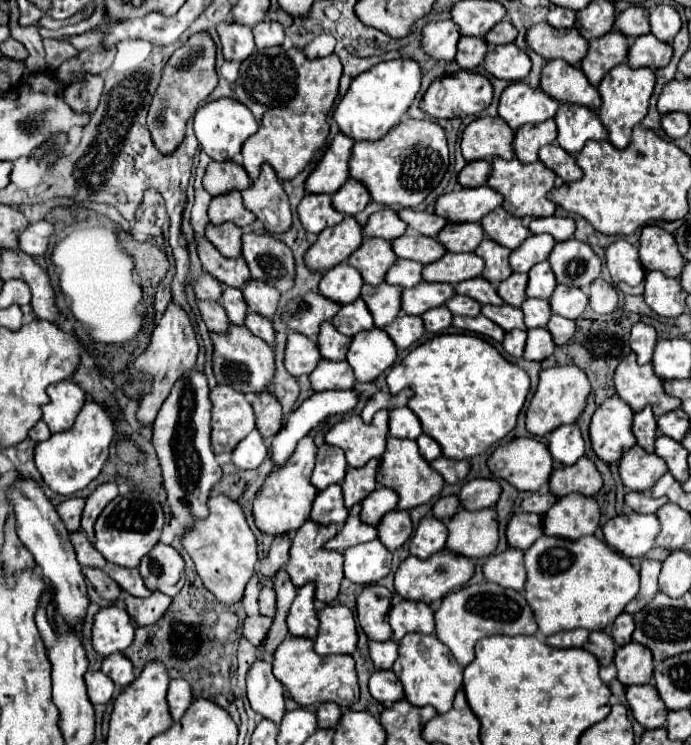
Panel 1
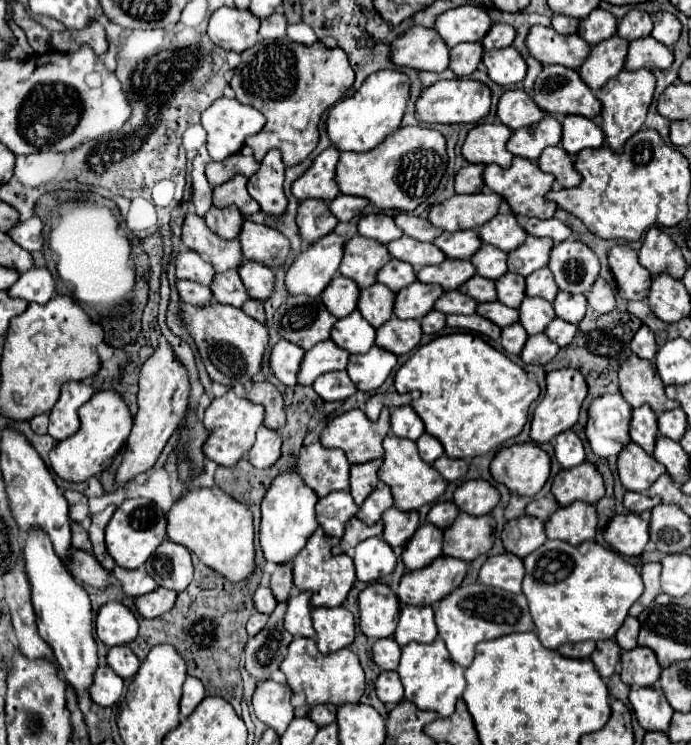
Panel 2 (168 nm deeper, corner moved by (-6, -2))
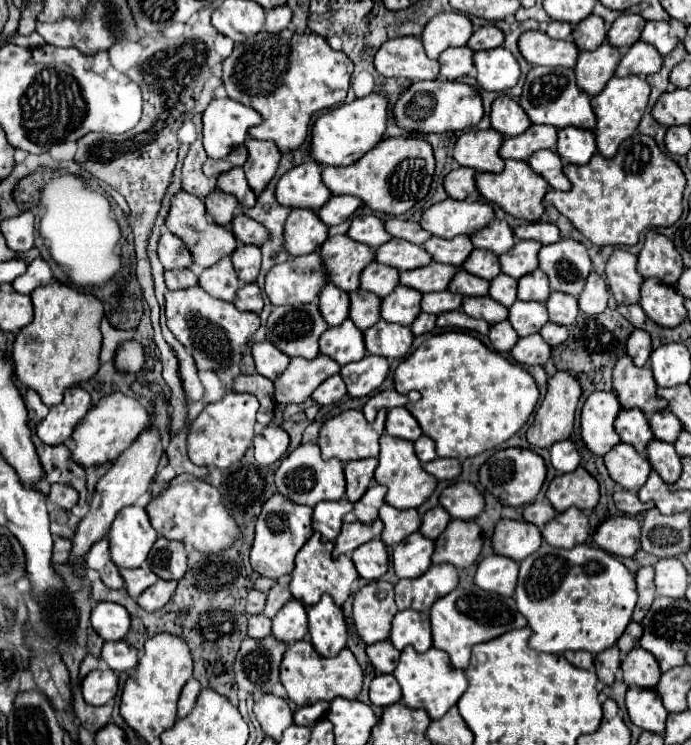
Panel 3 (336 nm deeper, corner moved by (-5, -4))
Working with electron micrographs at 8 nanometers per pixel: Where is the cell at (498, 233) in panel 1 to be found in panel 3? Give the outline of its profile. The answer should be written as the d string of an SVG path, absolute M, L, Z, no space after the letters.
M494 219L488 227L484 227L472 235L472 243L474 243L474 247L488 249L488 251L494 251L496 255L502 255L502 253L510 251L510 247L516 245L516 239L514 239L512 227L506 221Z

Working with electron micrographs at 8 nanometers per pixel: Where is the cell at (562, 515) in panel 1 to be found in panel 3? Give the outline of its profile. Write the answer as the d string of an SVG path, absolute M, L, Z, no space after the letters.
M570 507L564 513L558 513L550 523L544 525L542 537L552 547L570 549L574 545L586 543L590 535L588 517L578 507Z

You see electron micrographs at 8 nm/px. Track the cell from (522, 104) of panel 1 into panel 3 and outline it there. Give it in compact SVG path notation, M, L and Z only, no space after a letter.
M500 95L494 99L490 119L492 119L492 127L506 137L520 135L532 125L530 119L526 119L522 107L518 107L518 101L514 101L508 95Z

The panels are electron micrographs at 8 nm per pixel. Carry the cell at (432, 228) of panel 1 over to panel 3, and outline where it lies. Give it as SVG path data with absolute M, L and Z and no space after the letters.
M388 219L386 221L386 231L394 237L400 237L400 239L406 239L410 243L416 243L416 245L424 245L426 239L430 239L432 235L428 231L424 231L420 227L420 223L416 221L400 221L400 219Z

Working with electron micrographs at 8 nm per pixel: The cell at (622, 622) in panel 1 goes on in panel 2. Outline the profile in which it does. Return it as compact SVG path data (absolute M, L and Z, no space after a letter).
M627 617L619 633L615 635L621 649L635 649L637 647L637 635L639 635L639 621L635 617Z

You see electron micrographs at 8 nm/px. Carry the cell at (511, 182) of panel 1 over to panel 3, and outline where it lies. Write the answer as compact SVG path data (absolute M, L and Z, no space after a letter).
M508 159L502 173L476 173L476 187L486 197L486 201L500 205L512 217L526 219L526 221L538 221L544 213L542 199L548 191L548 183L538 173L534 173L526 161Z

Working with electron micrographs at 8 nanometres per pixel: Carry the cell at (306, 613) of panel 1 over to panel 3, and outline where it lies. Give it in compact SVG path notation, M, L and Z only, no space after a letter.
M290 599L272 619L272 633L284 643L294 643L308 637L306 607L298 599Z

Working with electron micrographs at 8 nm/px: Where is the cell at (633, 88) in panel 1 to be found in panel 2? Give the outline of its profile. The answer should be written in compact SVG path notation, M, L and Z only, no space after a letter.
M623 69L617 77L613 77L611 81L607 81L607 87L603 85L597 91L597 99L603 105L601 111L603 111L605 145L613 153L621 153L625 141L643 127L645 117L647 117L647 109L649 109L651 99L653 99L653 91L655 91L655 77L647 69L639 69L639 71L627 71L627 69Z

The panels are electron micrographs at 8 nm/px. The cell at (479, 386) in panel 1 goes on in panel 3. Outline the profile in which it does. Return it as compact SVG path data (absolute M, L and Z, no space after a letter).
M448 331L442 335L434 335L426 339L414 353L410 353L394 373L394 387L398 393L408 393L412 389L420 391L422 399L410 405L410 413L420 423L424 435L430 435L436 443L438 457L454 457L466 459L480 455L488 449L496 449L504 441L508 441L530 417L538 401L538 387L528 371L520 365L506 361L496 351L490 351L480 339Z

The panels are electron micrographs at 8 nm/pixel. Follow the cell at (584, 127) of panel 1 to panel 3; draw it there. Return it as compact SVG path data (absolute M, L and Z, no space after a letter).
M564 127L558 131L558 155L566 163L584 165L596 153L596 139L592 131L582 131L578 127Z

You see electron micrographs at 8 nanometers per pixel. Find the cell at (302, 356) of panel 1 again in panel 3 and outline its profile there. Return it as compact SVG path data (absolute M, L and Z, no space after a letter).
M270 341L252 345L252 355L254 355L254 363L256 363L258 373L272 379L272 381L278 379L278 375L290 363L290 357L282 355L282 351L278 351L278 347L274 347Z

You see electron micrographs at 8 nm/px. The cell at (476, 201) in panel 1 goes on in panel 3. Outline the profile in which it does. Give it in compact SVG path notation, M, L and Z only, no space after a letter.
M446 199L440 203L434 203L430 209L424 211L422 215L422 229L430 231L436 237L444 237L444 239L452 239L456 235L474 235L476 231L480 231L482 227L486 227L490 221L494 219L494 207L486 201L454 201L454 199Z

